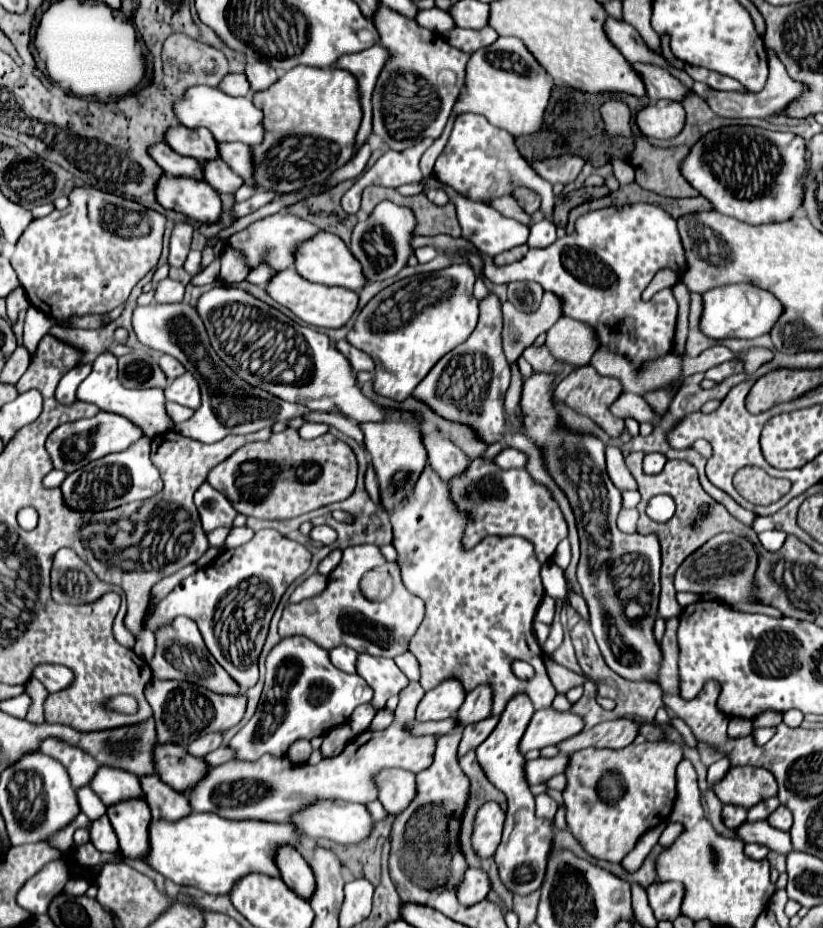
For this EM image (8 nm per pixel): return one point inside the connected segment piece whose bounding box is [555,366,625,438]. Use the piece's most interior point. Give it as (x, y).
(585, 390)

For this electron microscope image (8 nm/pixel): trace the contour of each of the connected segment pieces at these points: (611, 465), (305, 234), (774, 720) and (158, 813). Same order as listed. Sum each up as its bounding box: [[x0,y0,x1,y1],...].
[[607,446,637,492],[229,212,321,272],[753,710,783,728],[141,774,191,822]]

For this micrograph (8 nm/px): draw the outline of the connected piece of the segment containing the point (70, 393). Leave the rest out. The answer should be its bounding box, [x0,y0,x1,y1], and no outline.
[55,364,91,406]

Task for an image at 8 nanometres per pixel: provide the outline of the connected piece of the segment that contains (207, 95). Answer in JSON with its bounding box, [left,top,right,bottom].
[175,86,265,146]

